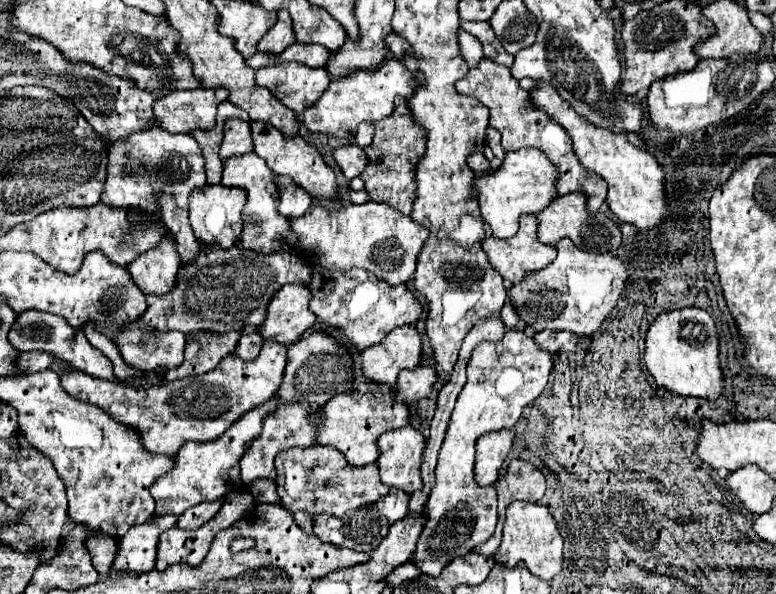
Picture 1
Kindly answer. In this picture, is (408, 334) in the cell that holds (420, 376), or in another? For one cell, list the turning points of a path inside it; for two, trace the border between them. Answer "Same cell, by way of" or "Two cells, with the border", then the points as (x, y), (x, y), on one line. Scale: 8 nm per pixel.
Two cells, with the border (393, 389), (396, 387), (398, 374), (403, 369), (412, 369), (417, 367), (418, 364), (420, 364)

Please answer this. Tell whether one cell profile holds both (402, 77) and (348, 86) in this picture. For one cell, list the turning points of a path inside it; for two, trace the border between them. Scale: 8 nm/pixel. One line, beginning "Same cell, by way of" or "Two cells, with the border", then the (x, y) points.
Same cell, by way of (375, 82)

